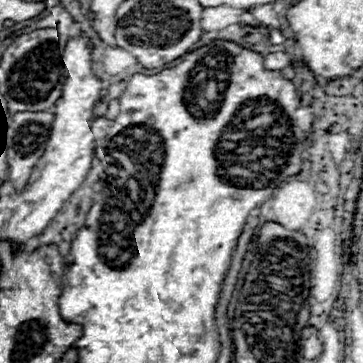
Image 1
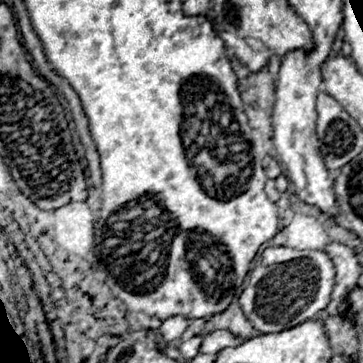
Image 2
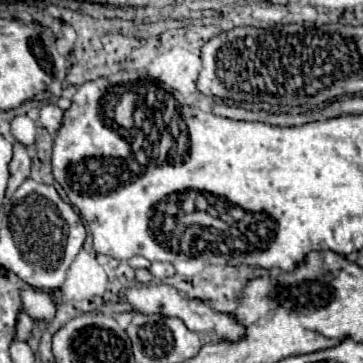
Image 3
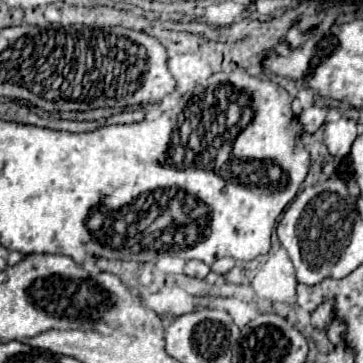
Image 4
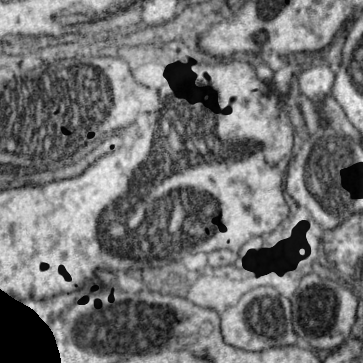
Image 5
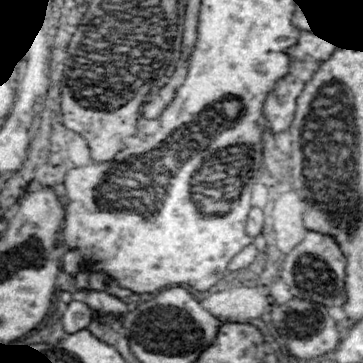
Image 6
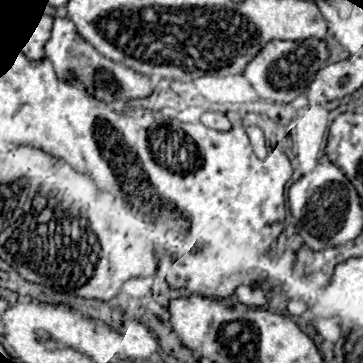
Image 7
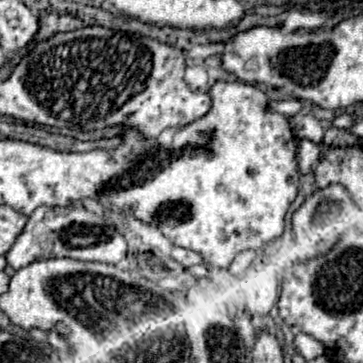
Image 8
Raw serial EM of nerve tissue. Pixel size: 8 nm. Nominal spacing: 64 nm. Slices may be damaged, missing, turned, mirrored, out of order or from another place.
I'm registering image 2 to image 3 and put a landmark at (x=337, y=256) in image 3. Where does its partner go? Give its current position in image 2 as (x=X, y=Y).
(x=188, y=9)

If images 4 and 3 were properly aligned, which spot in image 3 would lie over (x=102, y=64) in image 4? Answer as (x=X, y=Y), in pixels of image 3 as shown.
(x=260, y=64)

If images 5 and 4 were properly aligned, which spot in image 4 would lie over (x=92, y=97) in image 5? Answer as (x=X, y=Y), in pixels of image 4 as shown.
(x=127, y=71)

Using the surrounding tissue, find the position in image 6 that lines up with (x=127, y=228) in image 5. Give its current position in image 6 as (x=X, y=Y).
(x=229, y=129)

